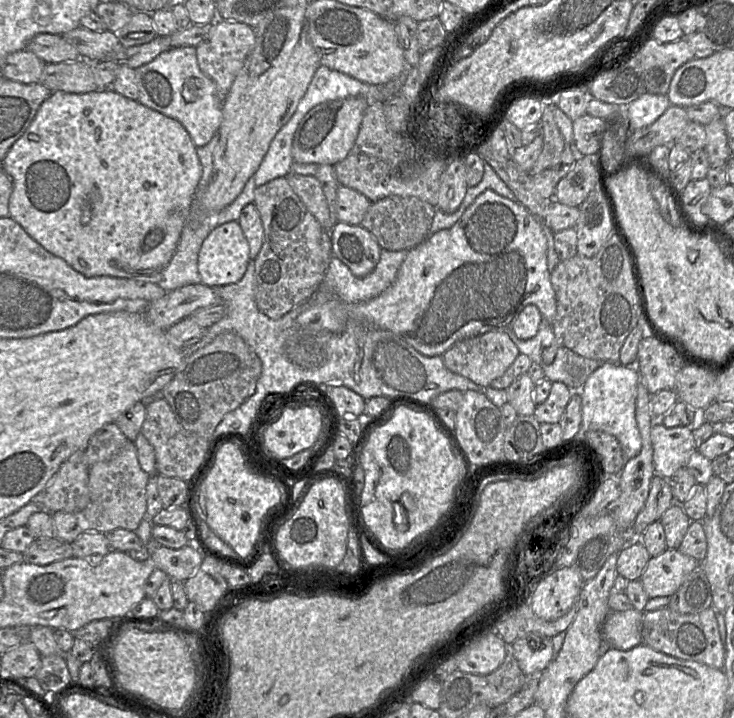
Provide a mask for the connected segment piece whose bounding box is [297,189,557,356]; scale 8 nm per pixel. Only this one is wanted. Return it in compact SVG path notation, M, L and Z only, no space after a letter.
M491 189L482 192L474 202L465 210L461 218L449 229L442 229L408 250L405 260L402 262L393 283L368 301L349 303L341 300L332 289L322 289L322 283L315 295L300 306L300 314L297 317L299 328L303 331L329 331L342 332L348 321L374 324L378 328L391 331L403 338L416 351L425 356L441 356L455 342L464 338L483 334L488 331L506 331L512 329L512 322L519 312L529 304L536 305L542 314L542 318L553 322L557 312L556 295L550 280L550 271L547 265L547 239L542 229L541 220L532 215L523 205L516 200L505 198Z

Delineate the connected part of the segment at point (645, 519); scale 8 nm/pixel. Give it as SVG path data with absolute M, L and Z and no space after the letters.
M655 474L651 479L646 502L632 525L632 534L640 536L651 523L659 521L673 503L671 482Z

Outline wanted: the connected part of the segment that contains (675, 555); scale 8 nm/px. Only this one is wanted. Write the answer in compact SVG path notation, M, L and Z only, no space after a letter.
M667 548L650 558L639 581L649 598L671 597L698 564L678 549Z

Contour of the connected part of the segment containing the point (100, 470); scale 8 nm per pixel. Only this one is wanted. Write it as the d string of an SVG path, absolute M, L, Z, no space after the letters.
M128 441L111 459L97 462L89 468L90 502L81 511L52 514L54 535L67 543L82 533L92 530L107 534L115 529L135 531L147 517L146 487L150 476L141 468L134 442Z

